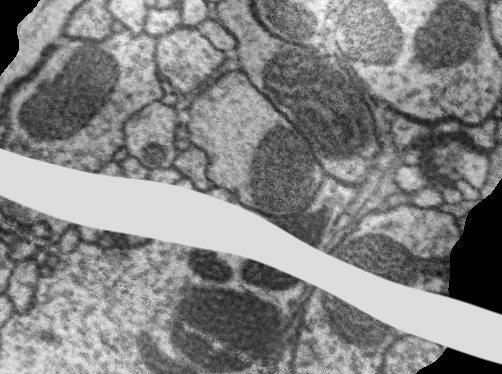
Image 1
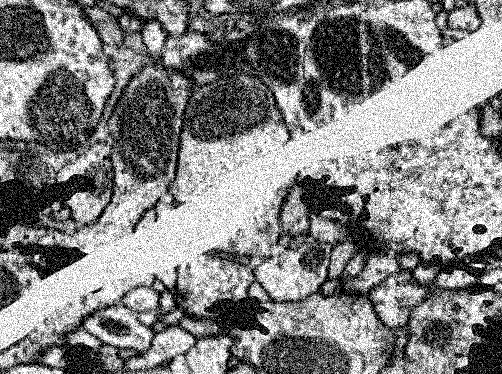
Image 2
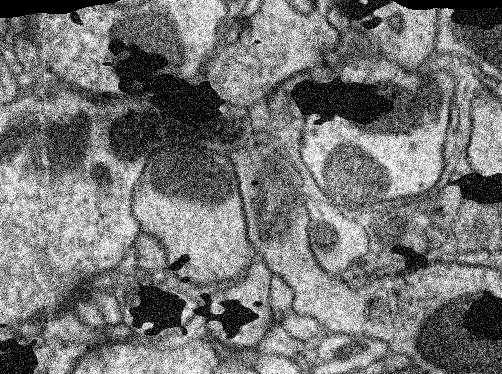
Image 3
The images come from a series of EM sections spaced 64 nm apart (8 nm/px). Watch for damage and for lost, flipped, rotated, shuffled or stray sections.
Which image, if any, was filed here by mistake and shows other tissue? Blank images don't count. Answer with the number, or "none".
none

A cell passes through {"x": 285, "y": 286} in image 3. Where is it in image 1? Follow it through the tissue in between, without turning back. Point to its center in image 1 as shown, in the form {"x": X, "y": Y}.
{"x": 222, "y": 39}

